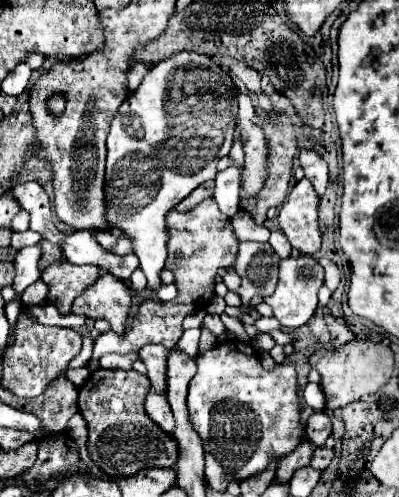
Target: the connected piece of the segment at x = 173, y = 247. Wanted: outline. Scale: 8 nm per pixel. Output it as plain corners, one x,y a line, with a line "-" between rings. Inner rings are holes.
204,200
202,204
198,204
194,210
190,212
176,212
170,210
166,214
166,222
168,222
168,258
166,258
166,268
172,270
174,278
176,278
176,286
178,286
178,296
170,302
144,302
140,306
140,312
134,320
134,326
128,328
128,334
120,336
120,334
100,334
94,340
94,354
92,360
88,362
88,368
94,372
100,368
98,358
102,358
104,354
116,352
116,354
126,354
130,352
130,348
142,348
146,344
162,344
166,348
174,348
176,342
180,340
184,328
182,328
182,320
204,308
206,302
210,304
210,300
216,296
216,272
222,266
234,266
236,258
238,258
238,246
240,240
236,238
230,218
226,214
222,214
216,206
216,202

